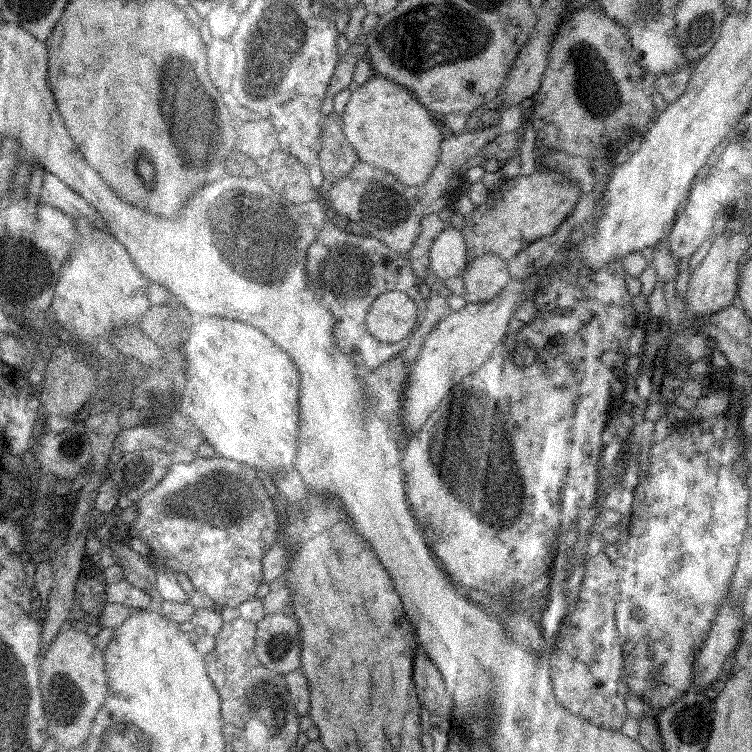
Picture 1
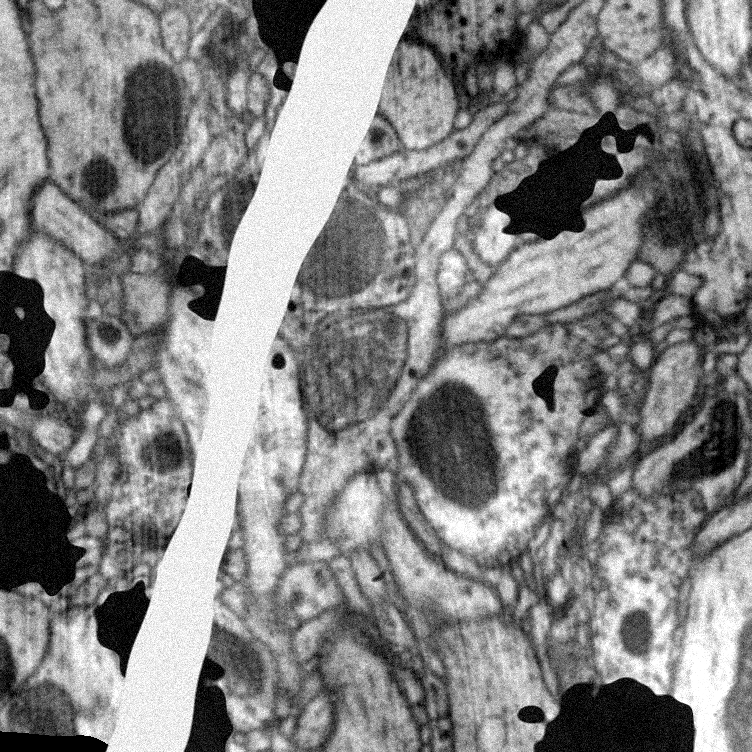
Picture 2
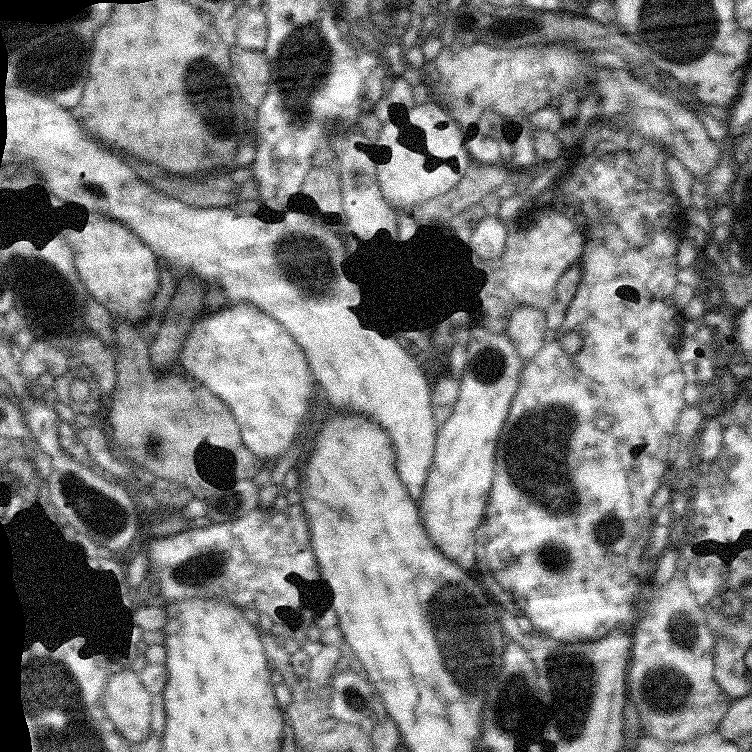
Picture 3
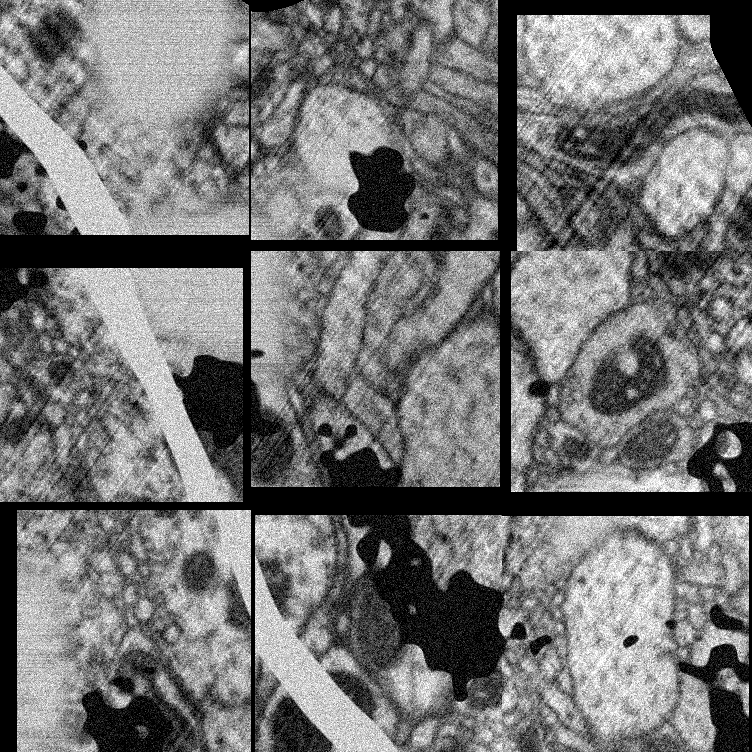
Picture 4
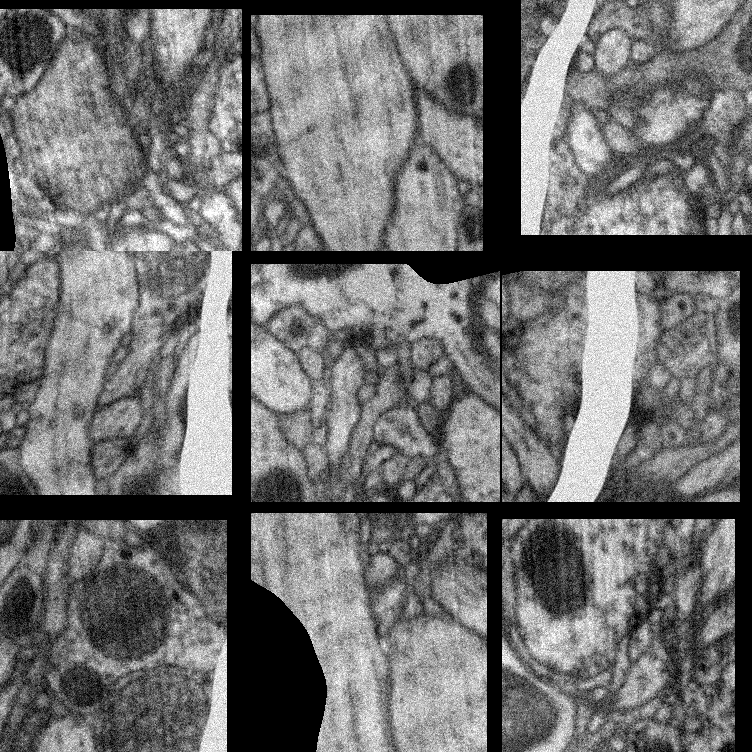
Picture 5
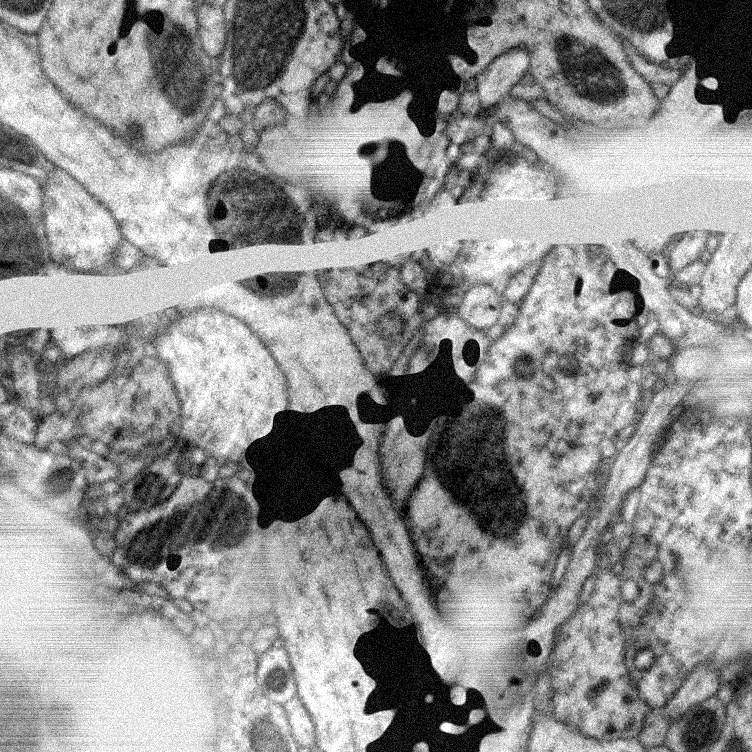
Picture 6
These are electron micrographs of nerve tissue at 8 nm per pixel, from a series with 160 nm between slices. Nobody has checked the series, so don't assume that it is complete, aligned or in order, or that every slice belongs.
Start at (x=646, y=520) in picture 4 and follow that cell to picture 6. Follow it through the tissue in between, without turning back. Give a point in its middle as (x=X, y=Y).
(x=205, y=543)

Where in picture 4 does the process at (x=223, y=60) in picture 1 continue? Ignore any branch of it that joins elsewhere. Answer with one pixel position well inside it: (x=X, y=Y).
(x=470, y=17)

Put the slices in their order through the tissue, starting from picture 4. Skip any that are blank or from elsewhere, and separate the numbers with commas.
4, 3, 6, 1, 2, 5

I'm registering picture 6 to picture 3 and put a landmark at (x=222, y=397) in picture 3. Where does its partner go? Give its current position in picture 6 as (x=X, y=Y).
(x=163, y=375)

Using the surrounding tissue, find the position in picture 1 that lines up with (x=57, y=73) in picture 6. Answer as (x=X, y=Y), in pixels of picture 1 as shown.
(x=59, y=90)

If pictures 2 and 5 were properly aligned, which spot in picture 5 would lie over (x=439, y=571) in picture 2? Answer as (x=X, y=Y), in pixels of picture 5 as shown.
(x=525, y=688)

